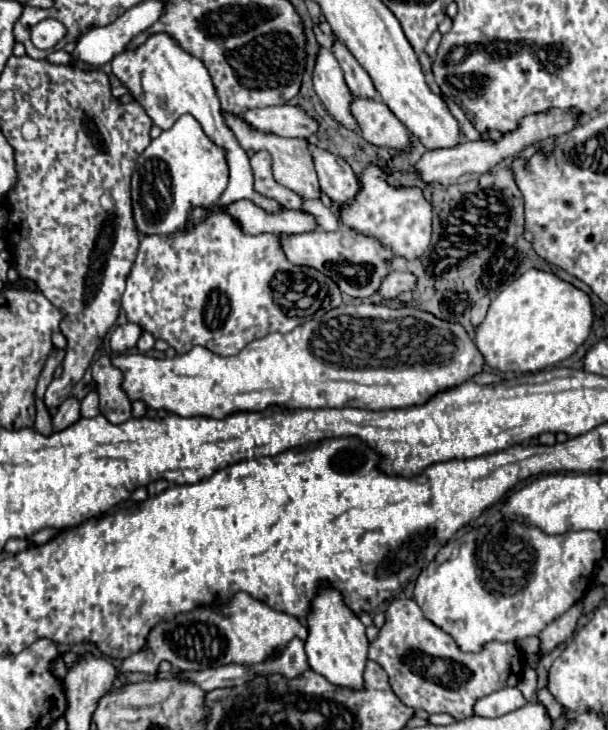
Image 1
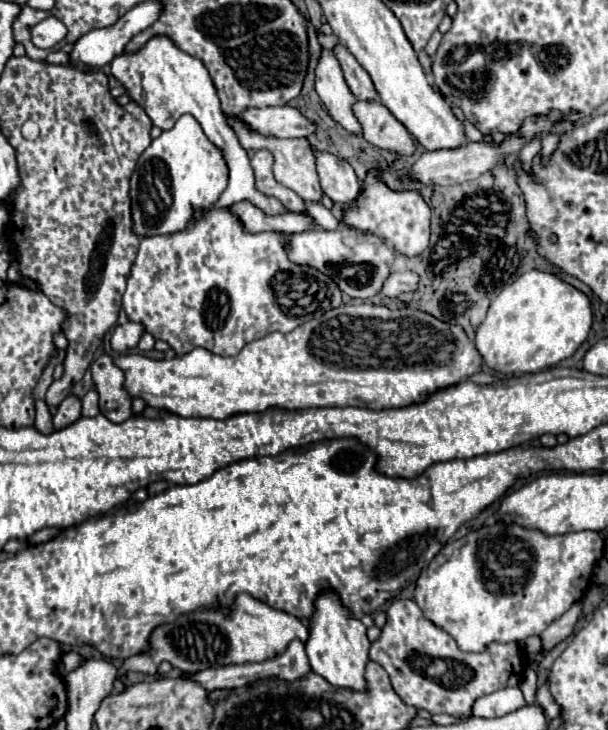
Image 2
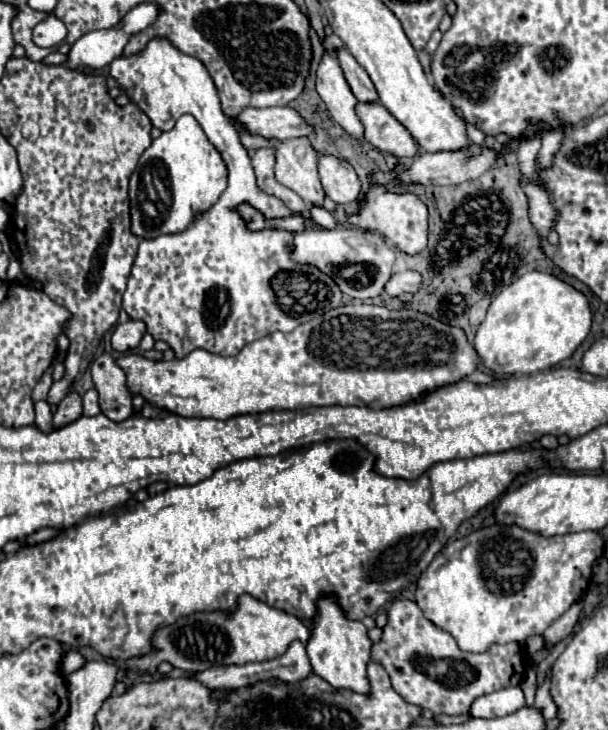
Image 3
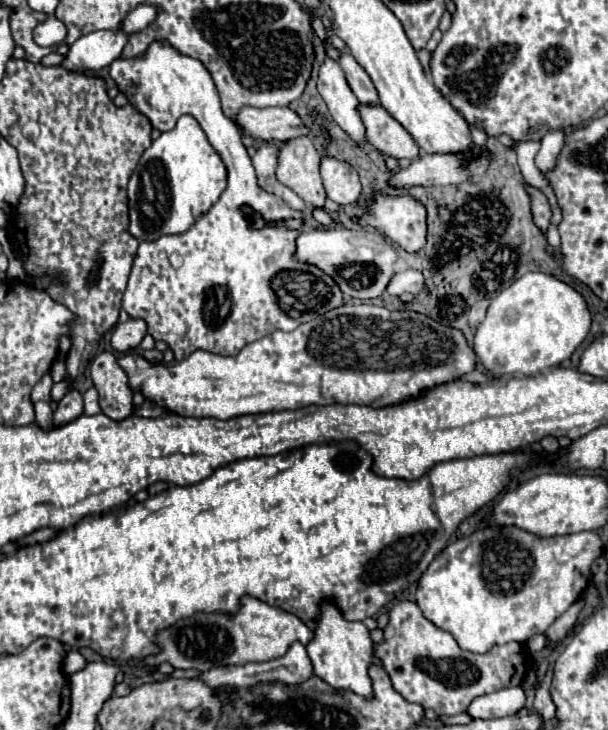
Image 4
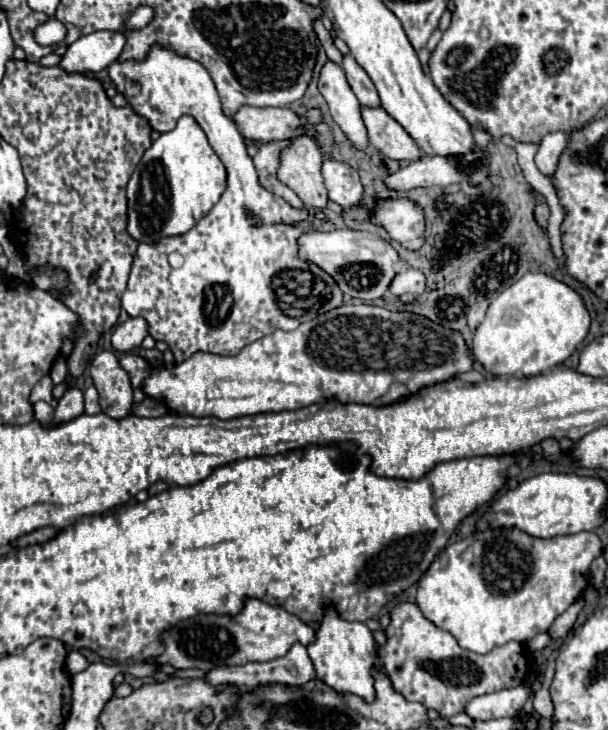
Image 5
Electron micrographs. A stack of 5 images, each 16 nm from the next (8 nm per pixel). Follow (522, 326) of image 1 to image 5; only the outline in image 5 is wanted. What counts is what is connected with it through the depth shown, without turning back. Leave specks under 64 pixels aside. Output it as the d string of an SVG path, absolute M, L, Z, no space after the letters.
M526 274L510 288L506 288L486 312L484 322L476 328L472 340L472 354L484 366L486 372L492 376L524 376L532 378L538 376L572 356L576 346L586 338L590 328L590 314L582 302L582 298L568 288L566 284L558 282L548 274Z

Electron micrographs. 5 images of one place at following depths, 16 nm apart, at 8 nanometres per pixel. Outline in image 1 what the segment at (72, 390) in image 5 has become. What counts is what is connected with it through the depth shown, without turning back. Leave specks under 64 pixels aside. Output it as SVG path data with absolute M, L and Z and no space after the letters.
M70 396L60 404L60 408L56 410L56 414L52 418L54 430L64 430L70 424L74 424L78 418L80 418L80 400Z

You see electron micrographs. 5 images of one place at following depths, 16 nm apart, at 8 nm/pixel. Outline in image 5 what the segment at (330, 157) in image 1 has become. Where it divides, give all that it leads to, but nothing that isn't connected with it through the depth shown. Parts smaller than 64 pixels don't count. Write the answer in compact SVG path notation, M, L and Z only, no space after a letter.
M324 158L322 164L322 176L328 188L328 198L342 208L358 208L362 204L364 186L358 178L358 172L344 162L334 162L330 158Z

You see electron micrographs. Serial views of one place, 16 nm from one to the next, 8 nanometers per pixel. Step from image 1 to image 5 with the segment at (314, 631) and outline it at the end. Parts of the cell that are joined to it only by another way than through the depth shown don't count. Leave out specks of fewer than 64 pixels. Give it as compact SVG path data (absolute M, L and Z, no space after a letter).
M326 608L324 620L320 624L320 628L316 630L316 640L308 646L308 656L314 662L316 668L316 676L328 684L332 690L342 692L342 694L356 694L360 696L364 702L372 702L376 698L376 688L374 688L374 666L376 666L376 642L372 636L372 630L364 624L364 622L346 622L342 620L332 608Z

